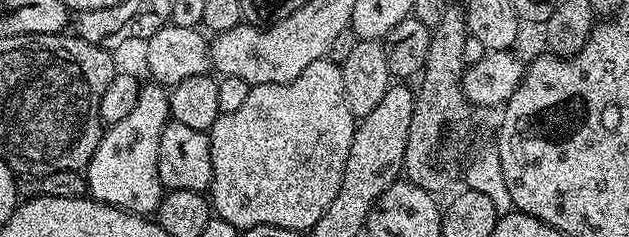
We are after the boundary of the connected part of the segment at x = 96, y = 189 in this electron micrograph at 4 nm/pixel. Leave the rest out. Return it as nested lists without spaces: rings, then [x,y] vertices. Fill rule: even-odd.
[[[157,84],[142,85],[139,100],[135,100],[135,108],[124,120],[112,123],[102,133],[101,143],[95,148],[89,165],[83,171],[88,197],[132,214],[156,215],[157,206],[163,197],[163,187],[159,180],[159,136],[170,120],[168,93]]]

